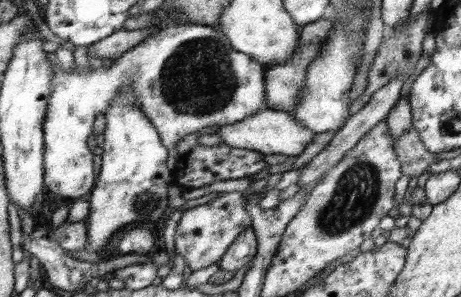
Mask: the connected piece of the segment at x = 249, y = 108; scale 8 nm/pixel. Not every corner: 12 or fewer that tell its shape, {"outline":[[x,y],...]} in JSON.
{"outline":[[158,28],[109,68],[55,57],[46,189],[93,183],[121,94],[176,147],[267,108],[265,67],[221,30]]}

